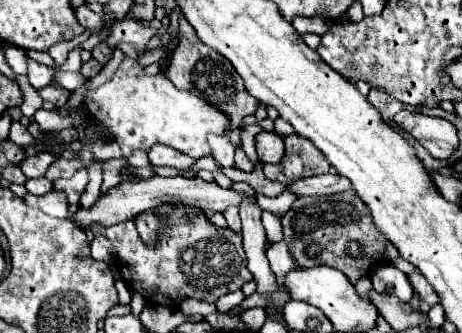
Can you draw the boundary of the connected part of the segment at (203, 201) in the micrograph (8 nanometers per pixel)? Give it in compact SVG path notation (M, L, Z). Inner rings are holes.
M181 175L177 177L151 177L147 181L135 181L135 183L119 183L117 187L111 187L105 195L101 195L89 209L79 207L77 213L73 215L73 223L79 225L79 229L89 229L93 223L99 225L115 225L127 219L133 219L133 215L139 215L143 211L149 211L153 207L159 207L163 203L175 203L175 205L187 205L187 207L197 207L205 213L215 213L215 211L225 211L231 205L241 203L241 193L223 189L217 183L203 181L199 177L195 179L185 179Z

